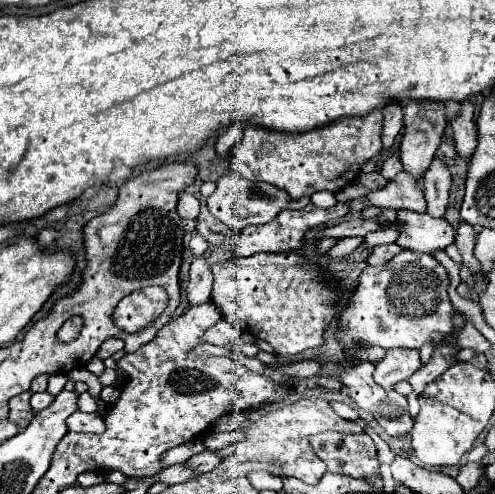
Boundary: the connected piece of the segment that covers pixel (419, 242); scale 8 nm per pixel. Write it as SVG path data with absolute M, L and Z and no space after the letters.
M397 210L395 226L399 228L397 244L401 248L433 252L455 242L455 230L443 218L433 218L427 212Z

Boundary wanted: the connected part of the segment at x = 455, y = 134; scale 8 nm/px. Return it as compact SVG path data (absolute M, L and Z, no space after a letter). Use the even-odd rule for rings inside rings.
M471 100L461 102L459 114L449 122L451 138L455 142L457 154L469 162L473 150L477 148L477 128L475 128L475 106Z

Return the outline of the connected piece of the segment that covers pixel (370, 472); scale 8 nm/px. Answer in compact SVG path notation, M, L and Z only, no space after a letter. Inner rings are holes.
M321 432L309 438L313 452L323 458L329 472L353 478L377 478L379 460L373 440L367 434Z

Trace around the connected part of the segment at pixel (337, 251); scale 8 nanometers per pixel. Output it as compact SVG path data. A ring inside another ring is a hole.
M341 238L341 240L337 240L337 244L327 252L327 258L329 258L329 260L347 258L361 242L363 242L363 238Z

